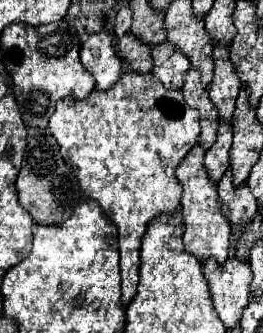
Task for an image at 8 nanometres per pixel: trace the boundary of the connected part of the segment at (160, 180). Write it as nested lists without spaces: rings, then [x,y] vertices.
[[[125,72],[117,84],[105,92],[93,90],[85,100],[63,98],[57,102],[55,112],[49,120],[49,130],[59,142],[63,158],[69,162],[73,172],[77,174],[79,186],[87,198],[93,198],[101,204],[107,218],[119,230],[119,252],[121,252],[121,290],[123,290],[123,306],[127,306],[139,282],[139,266],[141,266],[141,238],[147,230],[147,224],[157,214],[173,214],[179,208],[181,200],[181,184],[175,176],[175,168],[199,140],[199,116],[197,110],[185,104],[181,90],[165,88],[151,72],[135,74]]]

